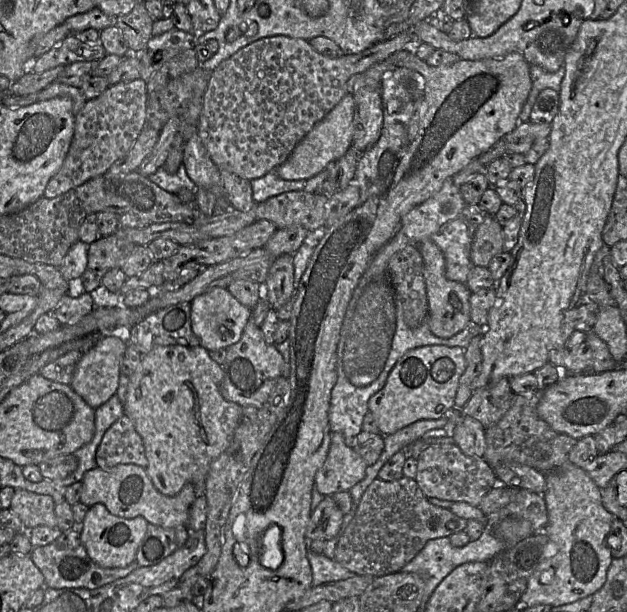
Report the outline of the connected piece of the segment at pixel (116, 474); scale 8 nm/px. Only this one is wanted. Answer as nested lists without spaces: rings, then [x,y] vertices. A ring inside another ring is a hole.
[[[119,464],[106,469],[96,467],[85,472],[81,483],[80,502],[87,507],[103,504],[112,515],[126,519],[141,516],[148,523],[162,528],[187,526],[190,507],[197,498],[191,483],[185,484],[175,496],[161,494],[154,487],[145,468],[134,464]]]

